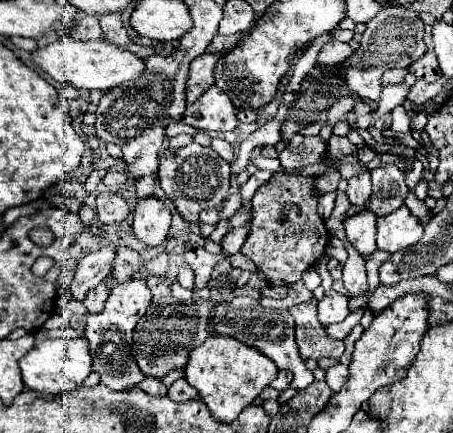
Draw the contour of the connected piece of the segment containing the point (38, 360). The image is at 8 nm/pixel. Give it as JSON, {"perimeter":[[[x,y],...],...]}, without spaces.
{"perimeter":[[[85,337],[77,339],[43,339],[33,345],[33,349],[19,361],[21,373],[23,373],[23,383],[37,393],[43,395],[57,395],[65,391],[73,391],[75,387],[83,385],[83,381],[89,377],[93,359],[89,353],[89,343]]]}

